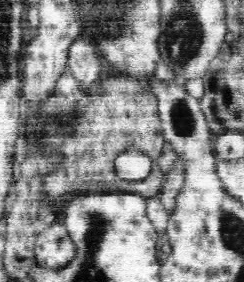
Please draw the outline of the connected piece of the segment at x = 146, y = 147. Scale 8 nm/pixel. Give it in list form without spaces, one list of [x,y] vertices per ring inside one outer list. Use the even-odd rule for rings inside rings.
[[[66,68],[57,81],[55,93],[47,104],[43,105],[42,128],[46,129],[48,141],[63,149],[66,157],[66,168],[54,171],[46,177],[50,192],[58,196],[58,201],[65,202],[68,196],[82,192],[88,185],[104,185],[122,192],[138,193],[144,197],[157,195],[165,174],[160,170],[158,159],[166,140],[162,136],[161,119],[159,116],[158,97],[148,89],[147,82],[117,80],[115,77],[101,79],[90,88],[88,93],[81,91],[73,73]],[[123,151],[139,151],[151,157],[151,171],[144,179],[122,179],[115,171],[115,159]]]

